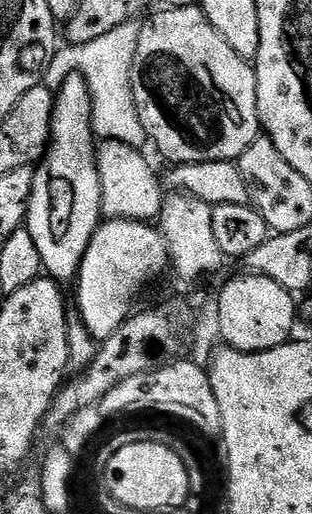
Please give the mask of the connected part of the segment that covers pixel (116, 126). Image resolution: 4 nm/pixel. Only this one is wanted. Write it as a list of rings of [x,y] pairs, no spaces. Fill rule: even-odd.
[[[126,22],[98,40],[89,40],[89,44],[68,45],[64,54],[52,53],[47,63],[43,82],[50,90],[58,90],[60,84],[73,73],[85,80],[91,97],[91,127],[95,129],[96,139],[121,140],[121,144],[138,147],[148,141],[139,119],[137,104],[133,100],[133,56],[137,56],[137,40],[140,36],[140,23]]]

